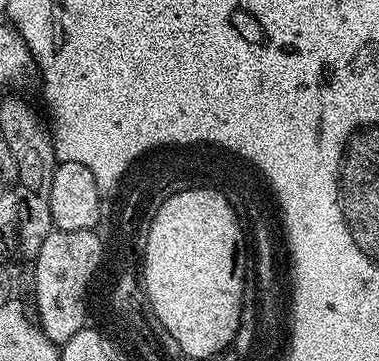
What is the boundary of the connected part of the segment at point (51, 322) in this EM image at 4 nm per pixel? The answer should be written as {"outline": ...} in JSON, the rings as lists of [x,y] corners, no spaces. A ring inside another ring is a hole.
{"outline":[[[54,229],[45,238],[43,245],[39,245],[37,254],[32,260],[33,263],[33,299],[37,302],[36,322],[39,324],[39,331],[56,345],[66,343],[79,329],[87,326],[87,308],[85,298],[81,295],[84,291],[85,280],[93,271],[94,264],[103,260],[103,239],[97,236],[96,230],[84,231],[83,229],[71,229],[70,231],[58,231]]]}

